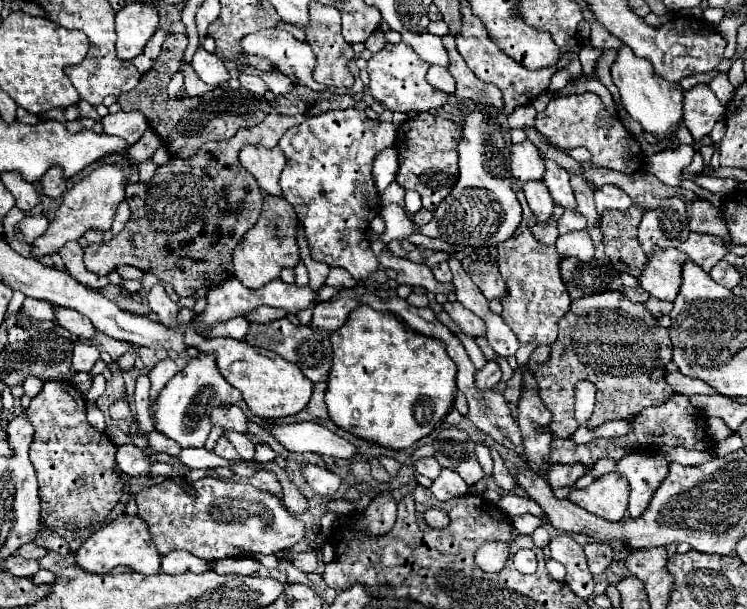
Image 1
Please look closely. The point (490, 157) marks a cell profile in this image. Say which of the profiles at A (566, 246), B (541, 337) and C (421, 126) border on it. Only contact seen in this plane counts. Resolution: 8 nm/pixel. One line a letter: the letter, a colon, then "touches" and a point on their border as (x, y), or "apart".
A: apart
B: touches (504, 240)
C: touches (458, 168)

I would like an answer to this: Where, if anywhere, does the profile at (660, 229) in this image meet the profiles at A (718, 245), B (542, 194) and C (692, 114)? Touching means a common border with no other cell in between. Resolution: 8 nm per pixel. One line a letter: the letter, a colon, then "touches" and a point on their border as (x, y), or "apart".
A: touches (684, 240)
B: apart
C: apart

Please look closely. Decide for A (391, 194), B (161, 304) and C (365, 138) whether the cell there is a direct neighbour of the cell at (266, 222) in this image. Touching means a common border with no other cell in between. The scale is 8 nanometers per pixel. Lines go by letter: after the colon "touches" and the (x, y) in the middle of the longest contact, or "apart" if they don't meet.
A: apart
B: apart
C: touches (292, 207)

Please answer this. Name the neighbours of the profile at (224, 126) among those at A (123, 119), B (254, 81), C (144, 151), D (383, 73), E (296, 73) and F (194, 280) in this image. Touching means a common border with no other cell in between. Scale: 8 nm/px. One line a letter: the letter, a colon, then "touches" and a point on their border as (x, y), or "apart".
A: touches (138, 111)
B: touches (252, 92)
C: touches (157, 134)
D: apart
E: apart
F: touches (225, 139)

